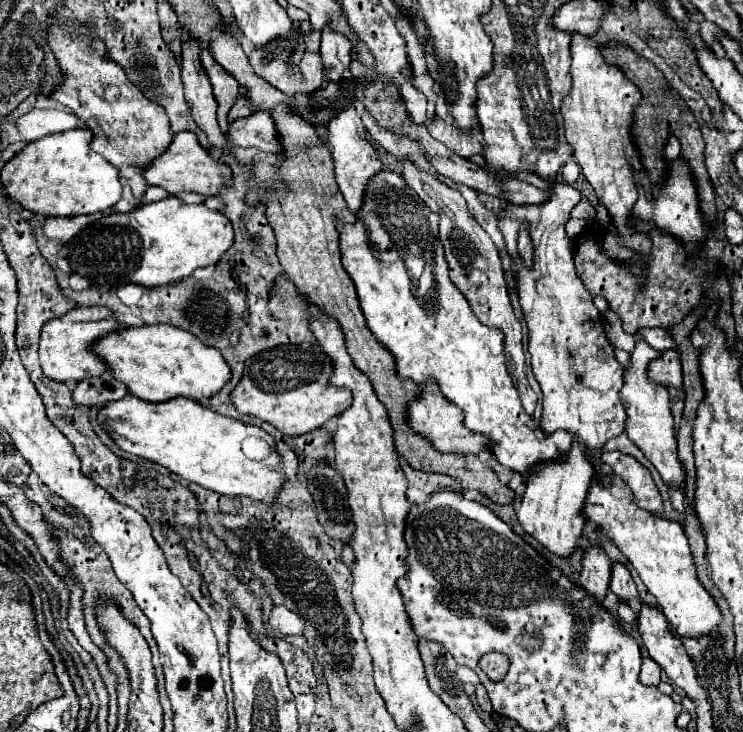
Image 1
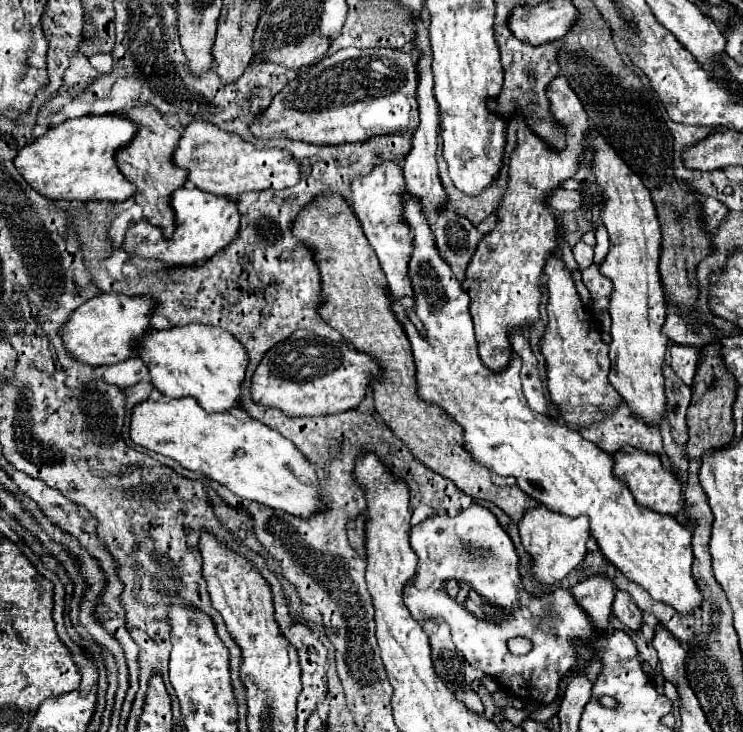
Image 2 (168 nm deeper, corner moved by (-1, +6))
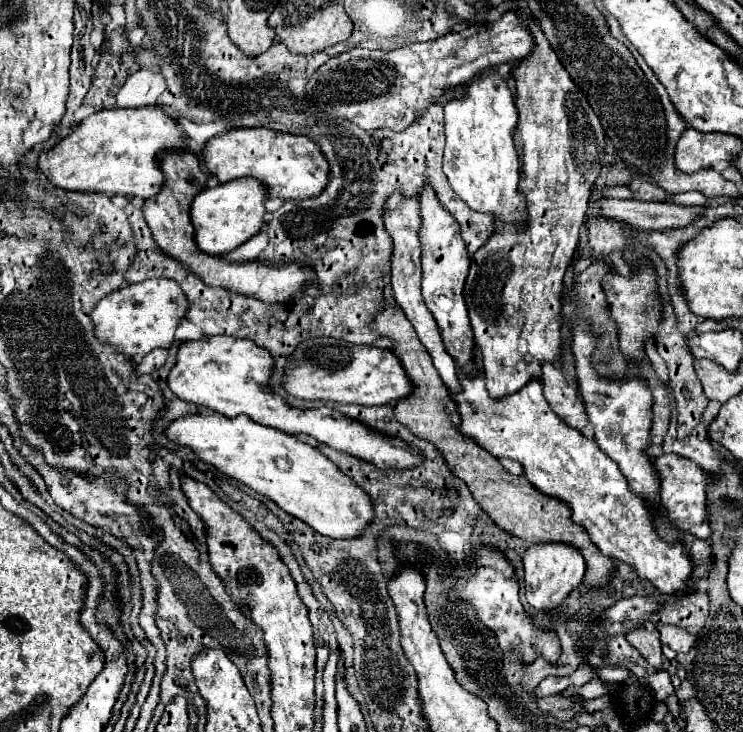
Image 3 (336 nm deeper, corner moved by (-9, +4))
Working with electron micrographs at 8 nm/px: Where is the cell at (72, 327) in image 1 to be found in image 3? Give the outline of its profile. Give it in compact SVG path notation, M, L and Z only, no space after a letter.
M154 278L144 280L140 284L124 286L112 294L108 294L90 314L94 324L94 334L100 344L112 346L116 352L126 354L130 358L144 356L154 348L170 348L174 342L174 332L178 328L180 318L186 312L186 296L174 280Z

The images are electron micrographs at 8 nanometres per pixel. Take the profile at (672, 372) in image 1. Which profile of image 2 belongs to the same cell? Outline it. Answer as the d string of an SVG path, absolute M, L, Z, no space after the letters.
M674 344L670 350L670 366L674 374L688 386L694 384L694 376L698 372L700 362L700 350L694 346L680 346Z

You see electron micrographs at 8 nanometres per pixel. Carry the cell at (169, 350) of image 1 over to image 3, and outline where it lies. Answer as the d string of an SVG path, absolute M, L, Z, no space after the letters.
M206 336L202 340L186 340L180 344L176 364L168 376L168 386L180 400L186 400L190 404L202 404L228 418L246 414L258 424L280 428L288 434L304 432L336 450L360 456L362 460L368 460L378 468L412 468L422 462L420 452L410 444L398 438L378 434L328 406L318 406L310 410L298 410L288 406L280 396L272 396L272 392L266 388L270 370L270 352L256 346L254 342L234 336Z

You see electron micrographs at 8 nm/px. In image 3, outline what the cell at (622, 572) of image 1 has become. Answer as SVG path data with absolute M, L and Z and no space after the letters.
M634 628L634 632L626 634L628 642L648 660L654 670L662 668L662 650L660 650L660 632L658 628Z

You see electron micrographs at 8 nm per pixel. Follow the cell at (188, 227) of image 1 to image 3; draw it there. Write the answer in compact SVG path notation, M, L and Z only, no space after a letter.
M232 180L214 188L204 188L194 198L190 214L194 224L196 246L210 256L220 256L250 240L254 234L258 234L260 226L264 224L264 198L266 188L258 184L258 180Z

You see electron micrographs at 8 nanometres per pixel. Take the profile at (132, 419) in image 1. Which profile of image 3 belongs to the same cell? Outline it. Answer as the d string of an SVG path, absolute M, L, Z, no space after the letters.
M188 414L174 420L164 430L164 436L170 442L188 446L202 462L212 464L228 478L270 498L278 508L324 536L360 536L374 516L368 494L362 492L352 478L342 474L318 448L304 444L282 430L260 426L248 416L226 418L220 414Z

